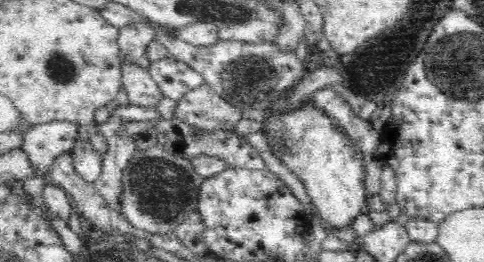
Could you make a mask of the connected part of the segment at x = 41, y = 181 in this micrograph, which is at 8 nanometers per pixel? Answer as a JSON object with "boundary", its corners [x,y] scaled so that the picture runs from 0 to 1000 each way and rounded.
{"boundary":[[[136,458],[105,462],[74,473],[52,508],[43,569],[56,588],[64,649],[48,687],[48,725],[68,744],[68,760],[79,760],[83,779],[91,779],[87,729],[99,695],[97,668],[105,618],[126,580],[149,573],[161,534],[159,489],[161,473]]]}

